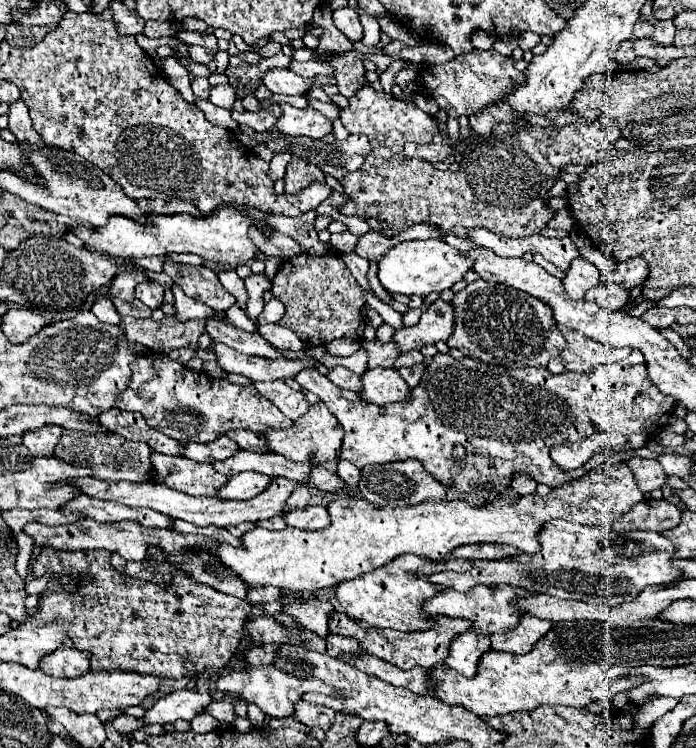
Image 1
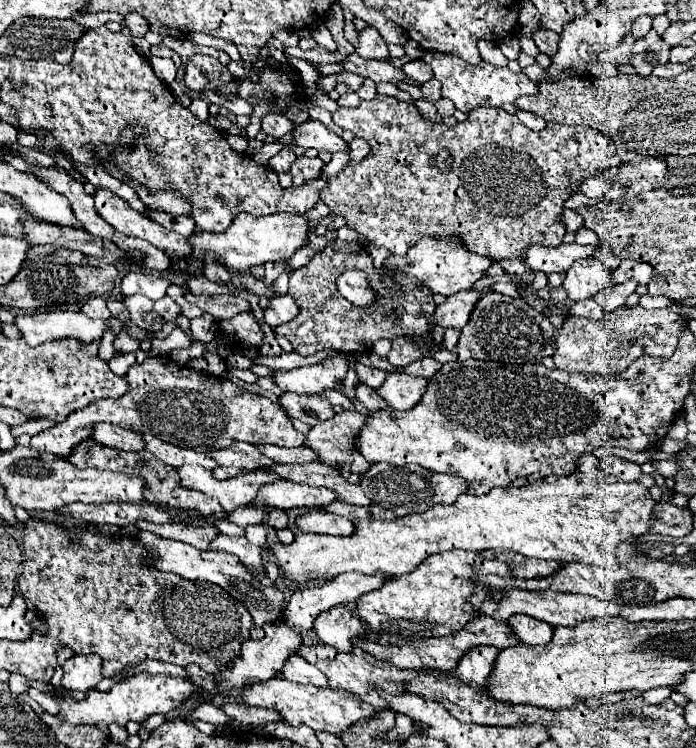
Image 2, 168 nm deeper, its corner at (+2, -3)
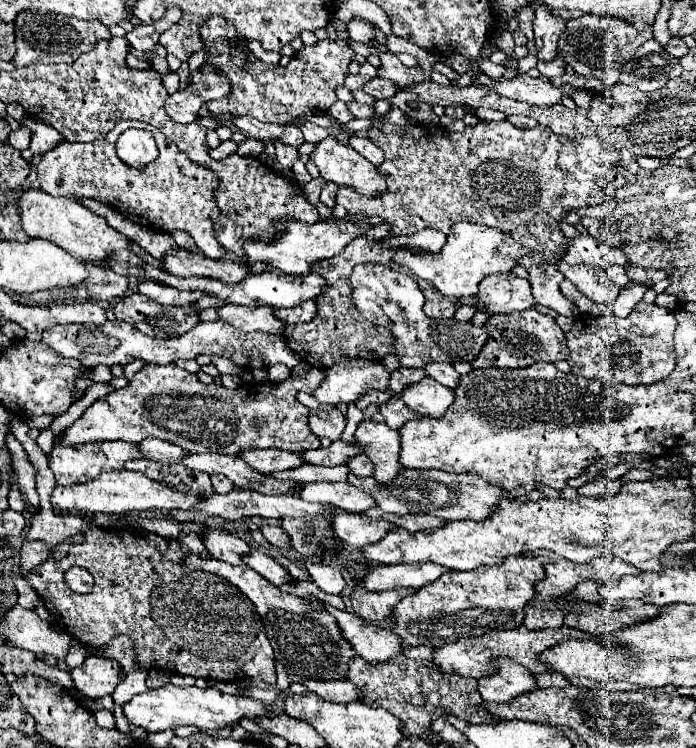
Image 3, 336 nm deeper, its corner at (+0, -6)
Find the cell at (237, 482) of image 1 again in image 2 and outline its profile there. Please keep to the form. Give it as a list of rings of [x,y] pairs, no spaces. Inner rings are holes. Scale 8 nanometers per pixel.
[[[277,479],[273,483],[261,485],[255,499],[265,501],[269,507],[293,509],[293,507],[327,505],[335,501],[335,495],[329,489],[317,489],[317,487],[307,487],[307,485],[297,485],[285,479]]]

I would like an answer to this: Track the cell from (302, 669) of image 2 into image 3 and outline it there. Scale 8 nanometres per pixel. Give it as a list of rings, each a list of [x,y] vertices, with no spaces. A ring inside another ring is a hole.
[[[341,680],[341,682],[305,682],[307,688],[327,702],[335,704],[349,704],[349,702],[359,702],[361,700],[361,690],[357,686],[351,686],[351,682]]]

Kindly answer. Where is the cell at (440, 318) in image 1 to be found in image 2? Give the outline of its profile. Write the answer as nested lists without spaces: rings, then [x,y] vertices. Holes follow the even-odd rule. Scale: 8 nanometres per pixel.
[[[459,291],[455,295],[449,295],[445,303],[437,305],[429,331],[441,327],[441,329],[463,329],[469,321],[469,315],[477,303],[477,297],[481,297],[485,291]]]

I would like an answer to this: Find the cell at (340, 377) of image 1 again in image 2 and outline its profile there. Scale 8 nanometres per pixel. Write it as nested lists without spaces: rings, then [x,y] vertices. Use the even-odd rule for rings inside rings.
[[[357,383],[355,385],[355,397],[357,401],[361,401],[369,411],[379,411],[379,409],[387,409],[383,399],[375,393],[375,389],[371,389],[369,385],[365,383]]]

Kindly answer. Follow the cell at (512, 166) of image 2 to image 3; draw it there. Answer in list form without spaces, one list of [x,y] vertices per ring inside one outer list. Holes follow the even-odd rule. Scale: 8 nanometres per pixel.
[[[393,108],[385,116],[387,124],[383,128],[371,128],[369,138],[385,152],[385,162],[379,166],[389,190],[379,198],[363,198],[355,194],[355,190],[339,188],[337,204],[343,206],[353,216],[381,216],[385,222],[391,224],[393,236],[407,236],[415,234],[423,228],[433,228],[439,232],[449,234],[455,222],[467,220],[473,224],[485,224],[499,228],[511,238],[521,244],[523,248],[531,250],[531,258],[523,258],[523,264],[529,270],[529,282],[533,286],[533,296],[537,304],[549,306],[563,316],[577,316],[579,310],[571,304],[559,290],[561,280],[565,278],[555,262],[561,258],[559,254],[567,252],[569,238],[563,236],[559,230],[561,218],[565,212],[579,208],[579,206],[595,206],[603,204],[605,194],[603,186],[607,184],[607,172],[611,170],[613,162],[619,160],[619,152],[603,148],[599,138],[579,136],[567,138],[551,134],[551,130],[519,130],[509,122],[479,122],[477,126],[467,126],[463,134],[449,132],[441,126],[425,126],[425,124],[411,124],[405,118],[405,112]]]

